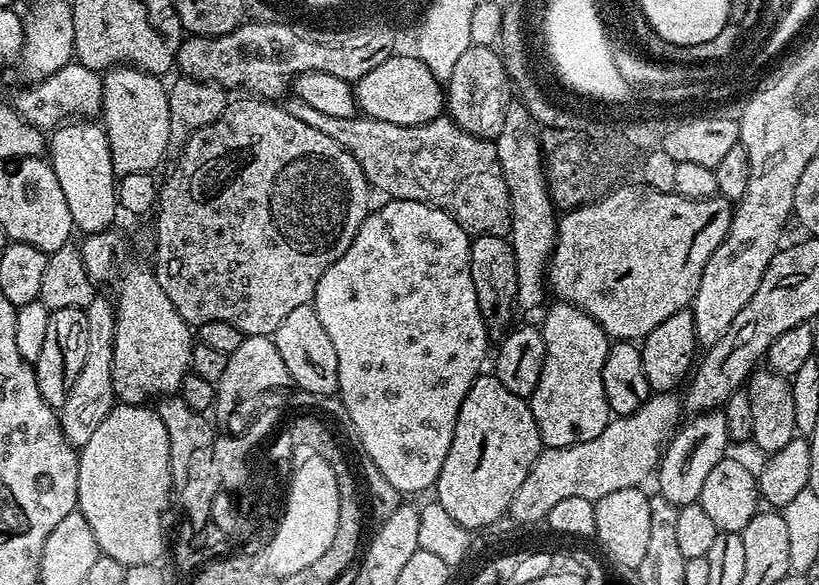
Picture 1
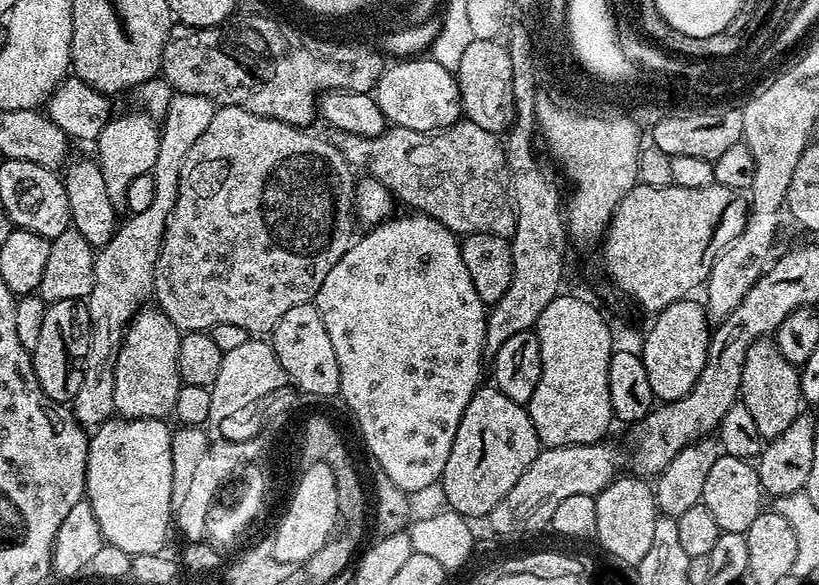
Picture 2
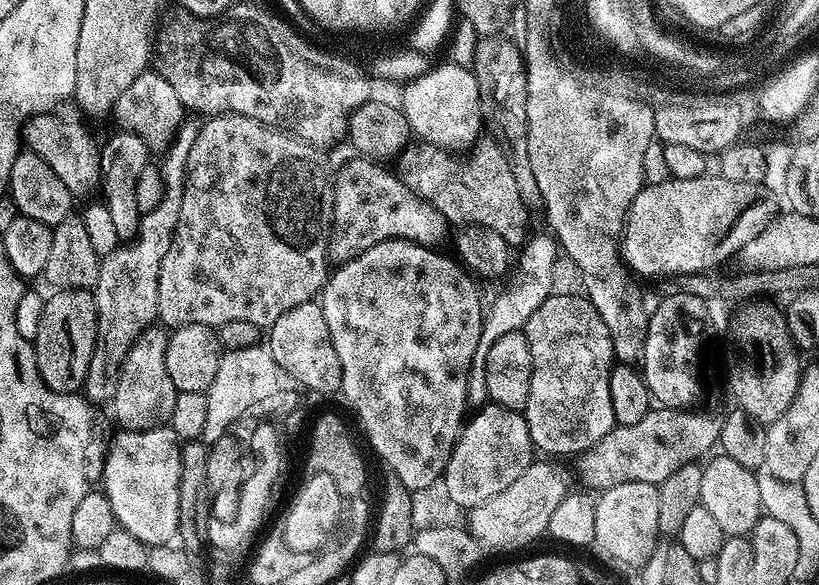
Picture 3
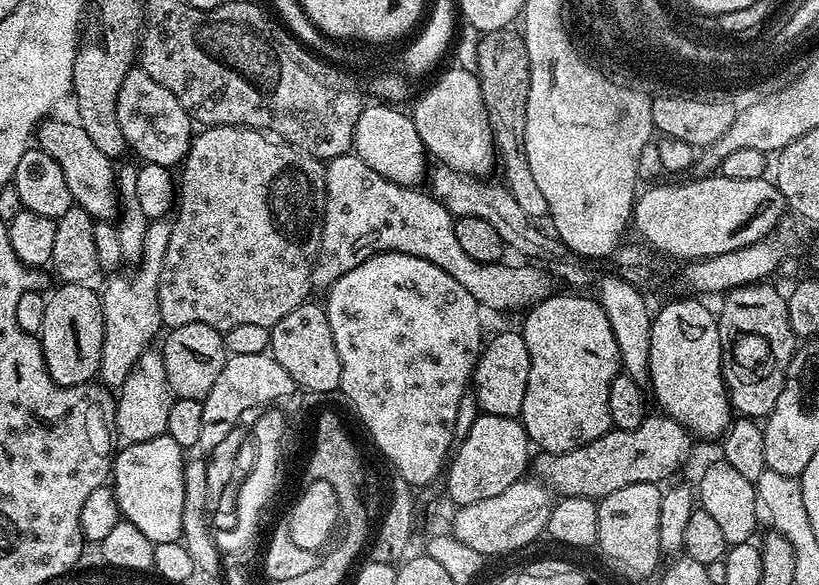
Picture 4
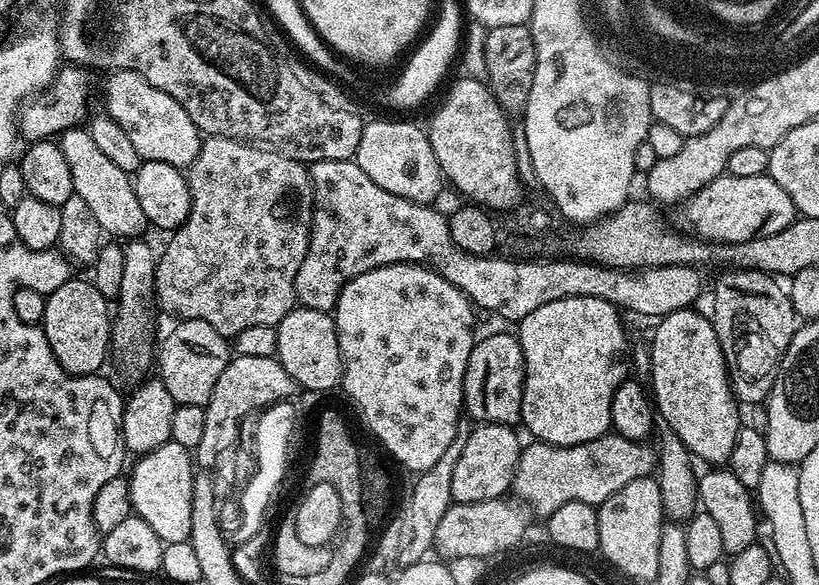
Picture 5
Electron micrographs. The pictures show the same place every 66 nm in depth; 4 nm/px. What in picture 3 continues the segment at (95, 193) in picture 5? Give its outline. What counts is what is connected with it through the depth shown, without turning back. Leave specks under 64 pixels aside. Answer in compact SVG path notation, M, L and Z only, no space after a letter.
M45 114L32 116L24 123L22 140L27 151L38 154L48 163L50 168L66 182L66 186L72 191L73 197L80 198L87 192L92 192L101 187L102 175L100 173L101 149L96 148L92 136L80 124L72 120L63 120L57 114Z

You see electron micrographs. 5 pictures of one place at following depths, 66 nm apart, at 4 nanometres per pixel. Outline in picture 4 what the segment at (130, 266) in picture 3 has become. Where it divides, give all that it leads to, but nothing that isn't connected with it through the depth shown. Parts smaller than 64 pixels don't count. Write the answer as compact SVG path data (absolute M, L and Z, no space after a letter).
M151 221L147 228L146 242L144 243L144 257L141 258L136 274L127 280L126 277L116 274L112 280L100 292L100 301L103 306L104 325L107 331L120 332L120 373L119 377L124 379L129 376L132 366L136 364L142 353L150 347L150 342L155 338L160 328L163 329L164 323L161 318L161 308L158 306L158 282L162 274L162 262L166 258L166 246L172 233L171 225L167 221Z

